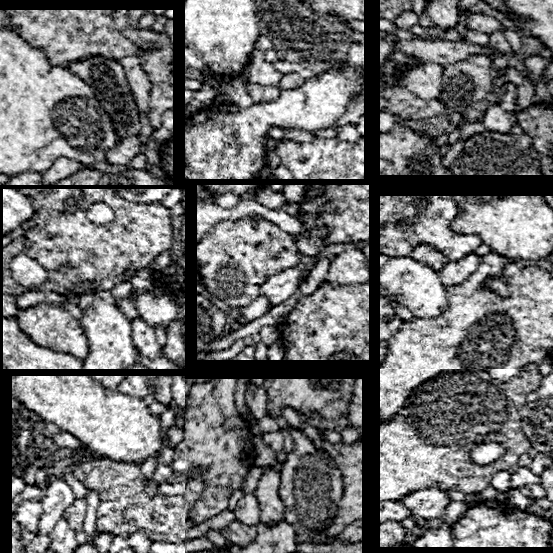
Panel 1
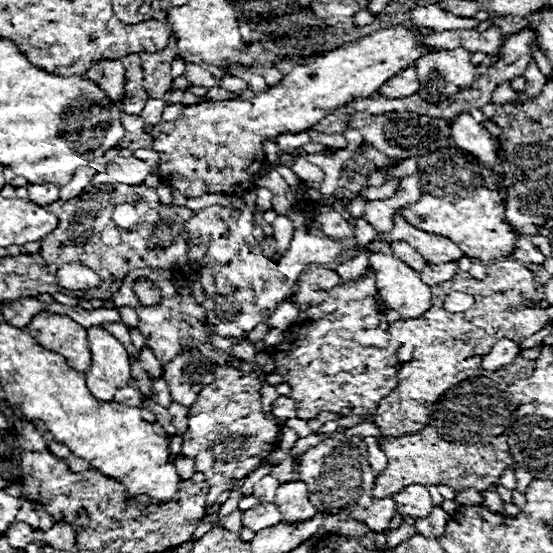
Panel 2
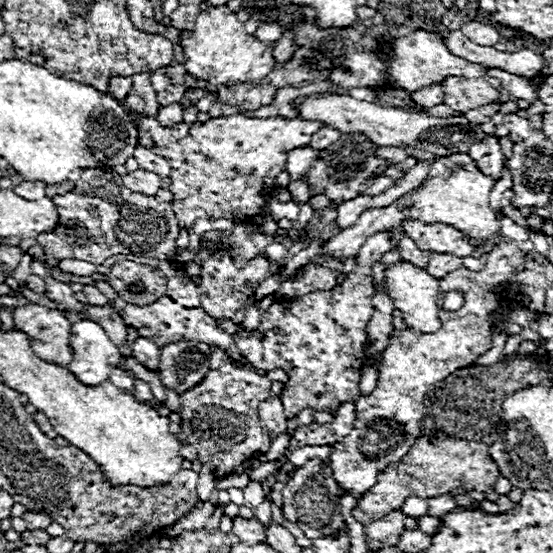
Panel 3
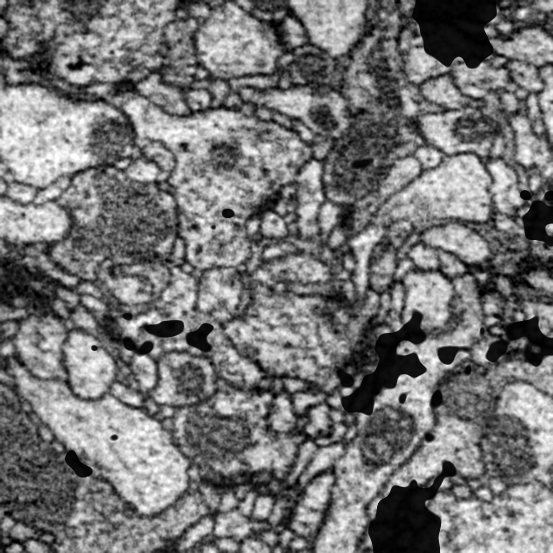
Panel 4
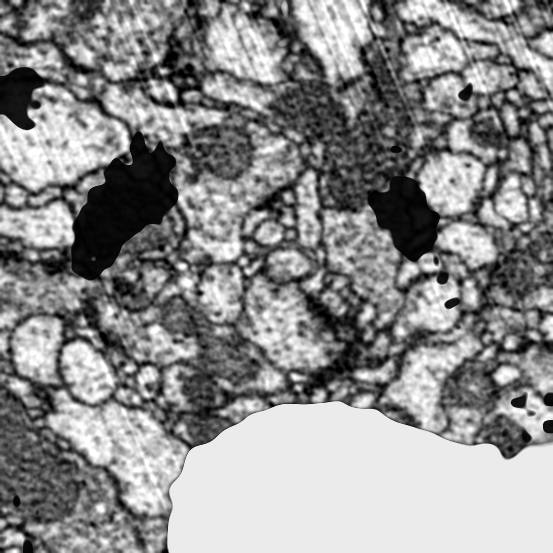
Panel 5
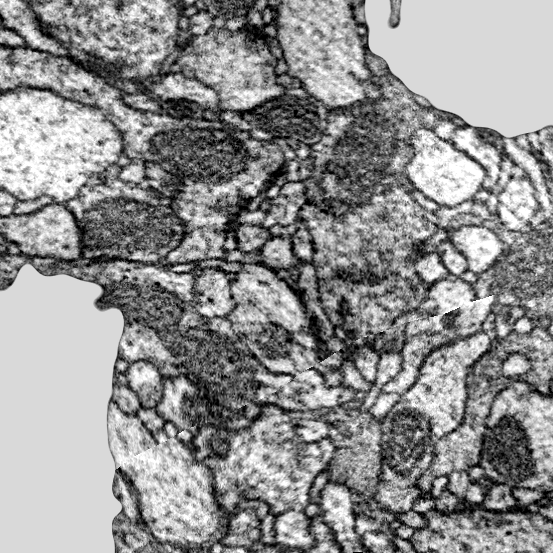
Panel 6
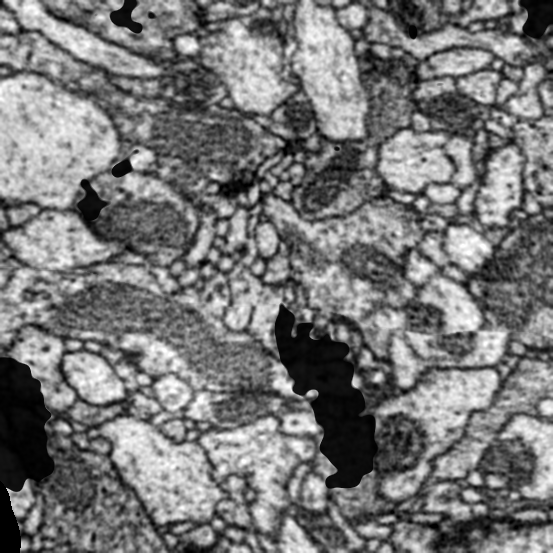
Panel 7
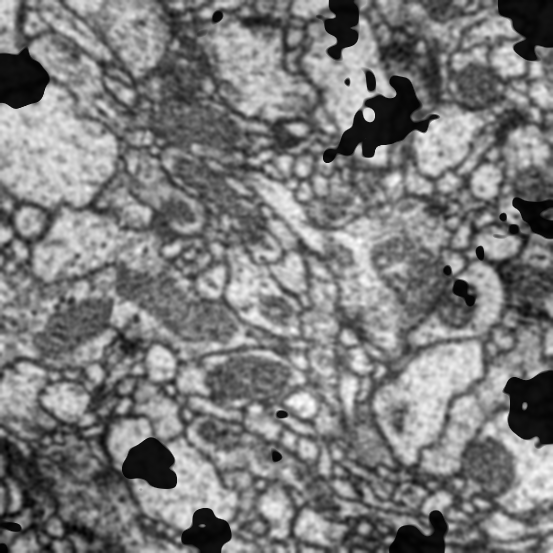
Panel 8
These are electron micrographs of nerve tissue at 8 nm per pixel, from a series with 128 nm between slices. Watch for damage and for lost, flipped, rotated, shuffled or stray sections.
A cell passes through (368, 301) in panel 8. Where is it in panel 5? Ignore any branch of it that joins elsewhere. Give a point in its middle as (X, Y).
(368, 247)

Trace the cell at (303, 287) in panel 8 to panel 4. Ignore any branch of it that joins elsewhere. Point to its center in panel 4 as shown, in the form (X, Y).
(309, 183)

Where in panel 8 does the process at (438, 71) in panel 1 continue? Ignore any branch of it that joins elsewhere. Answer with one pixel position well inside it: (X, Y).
(474, 82)

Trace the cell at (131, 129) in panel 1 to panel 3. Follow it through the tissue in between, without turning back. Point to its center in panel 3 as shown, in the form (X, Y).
(120, 88)

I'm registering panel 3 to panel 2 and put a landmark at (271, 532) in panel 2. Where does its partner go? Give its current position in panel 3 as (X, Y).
(254, 537)

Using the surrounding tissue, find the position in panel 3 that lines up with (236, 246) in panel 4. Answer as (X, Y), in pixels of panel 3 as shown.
(233, 252)

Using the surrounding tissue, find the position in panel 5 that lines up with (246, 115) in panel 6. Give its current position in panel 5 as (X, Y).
(258, 104)

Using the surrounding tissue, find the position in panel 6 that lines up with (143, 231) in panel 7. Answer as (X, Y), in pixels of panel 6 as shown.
(138, 234)

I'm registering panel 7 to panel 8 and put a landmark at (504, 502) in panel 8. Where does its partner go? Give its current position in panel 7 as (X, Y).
(525, 490)

